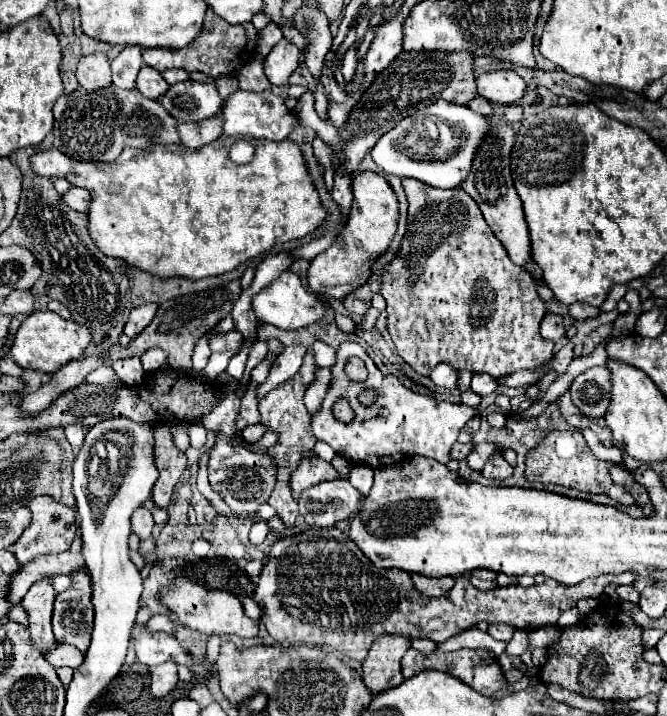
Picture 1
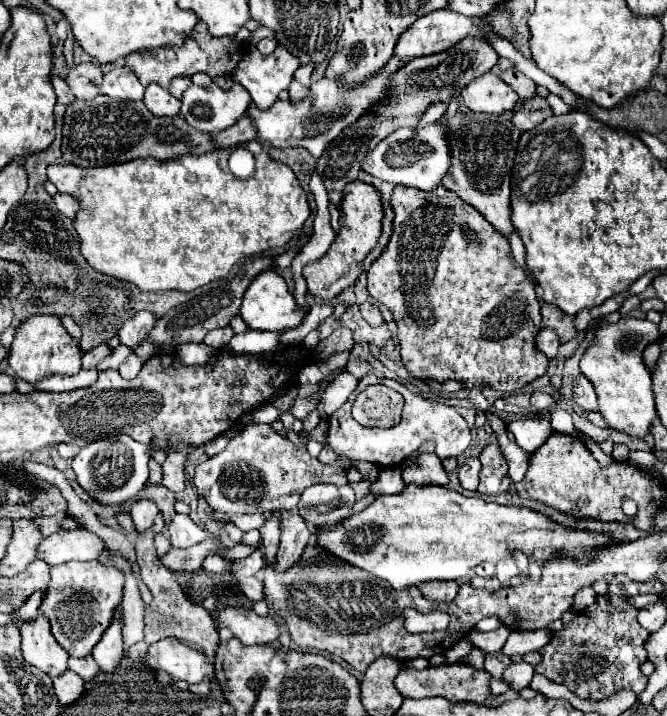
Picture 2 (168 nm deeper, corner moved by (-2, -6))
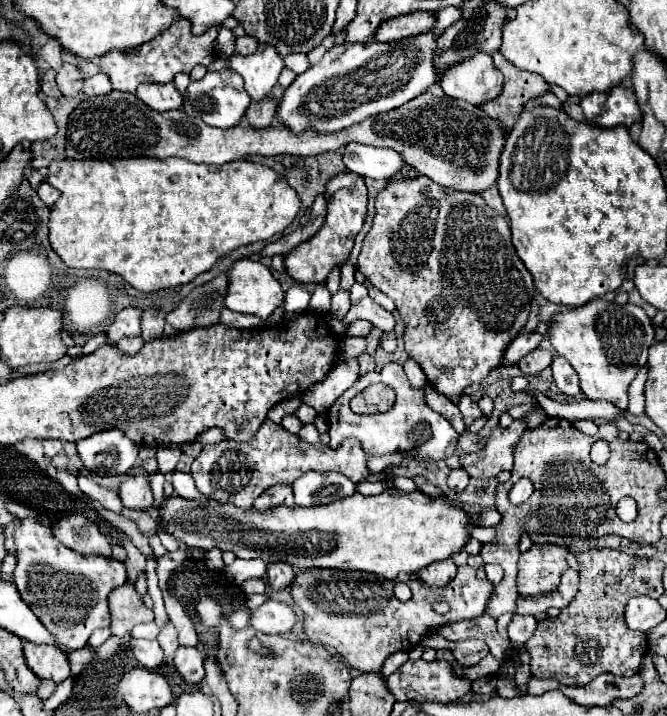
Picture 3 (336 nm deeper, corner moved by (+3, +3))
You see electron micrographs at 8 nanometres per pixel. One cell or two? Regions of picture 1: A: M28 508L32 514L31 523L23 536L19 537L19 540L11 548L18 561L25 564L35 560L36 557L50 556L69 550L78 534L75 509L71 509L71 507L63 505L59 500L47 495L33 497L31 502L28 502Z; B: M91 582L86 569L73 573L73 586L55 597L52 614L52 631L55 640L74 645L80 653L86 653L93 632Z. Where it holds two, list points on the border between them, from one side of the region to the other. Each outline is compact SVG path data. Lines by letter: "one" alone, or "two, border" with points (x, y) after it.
A: one
B: one

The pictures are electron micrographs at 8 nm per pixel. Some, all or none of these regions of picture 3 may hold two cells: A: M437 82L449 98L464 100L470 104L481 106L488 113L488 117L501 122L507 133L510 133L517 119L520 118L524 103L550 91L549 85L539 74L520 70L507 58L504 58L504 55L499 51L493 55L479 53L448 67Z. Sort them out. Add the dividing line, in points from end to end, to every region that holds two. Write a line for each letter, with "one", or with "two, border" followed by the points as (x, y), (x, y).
A: two, border (491, 55), (493, 64), (503, 77), (502, 89), (495, 98), (480, 105)

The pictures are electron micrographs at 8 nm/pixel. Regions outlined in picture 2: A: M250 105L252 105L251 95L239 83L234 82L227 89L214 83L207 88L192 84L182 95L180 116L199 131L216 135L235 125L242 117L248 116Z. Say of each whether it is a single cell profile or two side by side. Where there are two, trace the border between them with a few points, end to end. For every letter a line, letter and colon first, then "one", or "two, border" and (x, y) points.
A: one

